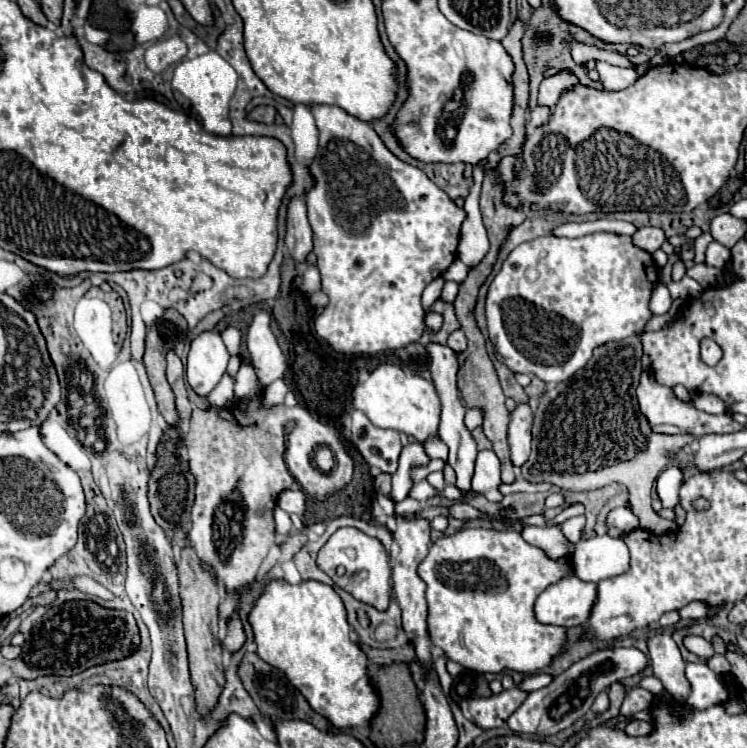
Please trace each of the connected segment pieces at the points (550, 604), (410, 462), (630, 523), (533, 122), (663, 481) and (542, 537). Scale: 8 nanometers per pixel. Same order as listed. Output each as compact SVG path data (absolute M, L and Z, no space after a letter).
M574 574L548 586L536 600L534 612L542 624L582 626L590 620L590 610L598 598L594 582L582 582Z
M410 442L402 448L402 454L400 454L400 464L406 464L408 468L410 466L428 466L430 464L430 456L426 454L424 446L420 442Z
M614 508L610 514L608 514L608 524L612 528L618 528L622 534L630 532L630 530L636 530L640 526L640 520L638 516L628 510L628 508Z
M536 104L536 106L530 110L528 124L530 124L532 128L542 126L542 124L546 124L546 122L550 120L550 114L552 114L552 110L550 110L548 106L540 106L540 104Z
M670 466L666 468L660 476L658 476L658 486L656 492L662 500L662 507L667 509L674 509L678 504L678 488L680 488L680 470L678 466Z
M524 526L522 528L522 538L542 550L546 550L546 554L550 558L562 558L562 556L570 556L572 558L575 550L575 546L570 540L562 534L560 528L552 526Z

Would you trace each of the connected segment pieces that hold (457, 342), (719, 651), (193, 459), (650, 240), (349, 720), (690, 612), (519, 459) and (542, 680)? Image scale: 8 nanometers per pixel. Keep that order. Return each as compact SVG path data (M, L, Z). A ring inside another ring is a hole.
M456 330L456 332L452 332L452 334L448 336L448 346L450 346L454 352L462 352L462 350L466 350L466 346L468 346L468 340L466 340L464 332L462 332L462 330Z
M714 638L714 650L716 650L716 656L712 656L710 660L708 660L708 666L710 666L710 670L714 670L714 672L718 672L718 674L728 674L730 672L730 662L724 658L724 644L722 644L722 640L720 638Z
M258 398L250 402L248 412L242 412L238 406L222 410L194 408L192 412L186 446L190 472L196 476L198 484L188 544L198 558L214 570L218 586L230 594L238 594L242 588L254 584L268 550L276 544L272 518L276 498L294 484L294 476L284 460L284 424L290 418L290 408L276 406L264 410ZM258 508L266 510L264 516L256 514Z
M644 226L644 228L640 228L640 230L632 236L632 240L634 240L634 244L636 244L638 248L644 248L644 250L648 250L648 252L652 254L654 250L658 250L658 248L662 246L662 242L666 240L666 234L664 234L662 228Z
M306 580L302 586L270 582L248 616L258 656L282 670L314 712L322 714L334 728L370 728L370 718L378 710L378 694L370 686L368 656L350 640L350 624L340 596L326 584Z
M692 602L692 604L686 604L686 606L680 610L680 618L698 620L698 618L704 618L706 612L708 612L706 604L702 604L702 602Z
M528 402L516 404L514 412L510 414L510 428L508 428L508 444L512 452L514 466L522 466L530 454L530 428L532 428L532 408Z
M536 674L536 676L528 676L528 678L524 678L522 684L520 684L520 688L522 688L522 690L528 690L528 692L532 692L532 690L540 690L540 688L548 686L552 680L554 680L552 674Z

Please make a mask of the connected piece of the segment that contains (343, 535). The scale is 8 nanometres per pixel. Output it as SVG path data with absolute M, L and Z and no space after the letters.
M340 528L326 546L318 552L318 566L346 592L350 592L356 600L372 604L378 610L388 608L388 598L392 594L390 582L390 562L384 546L356 528Z

